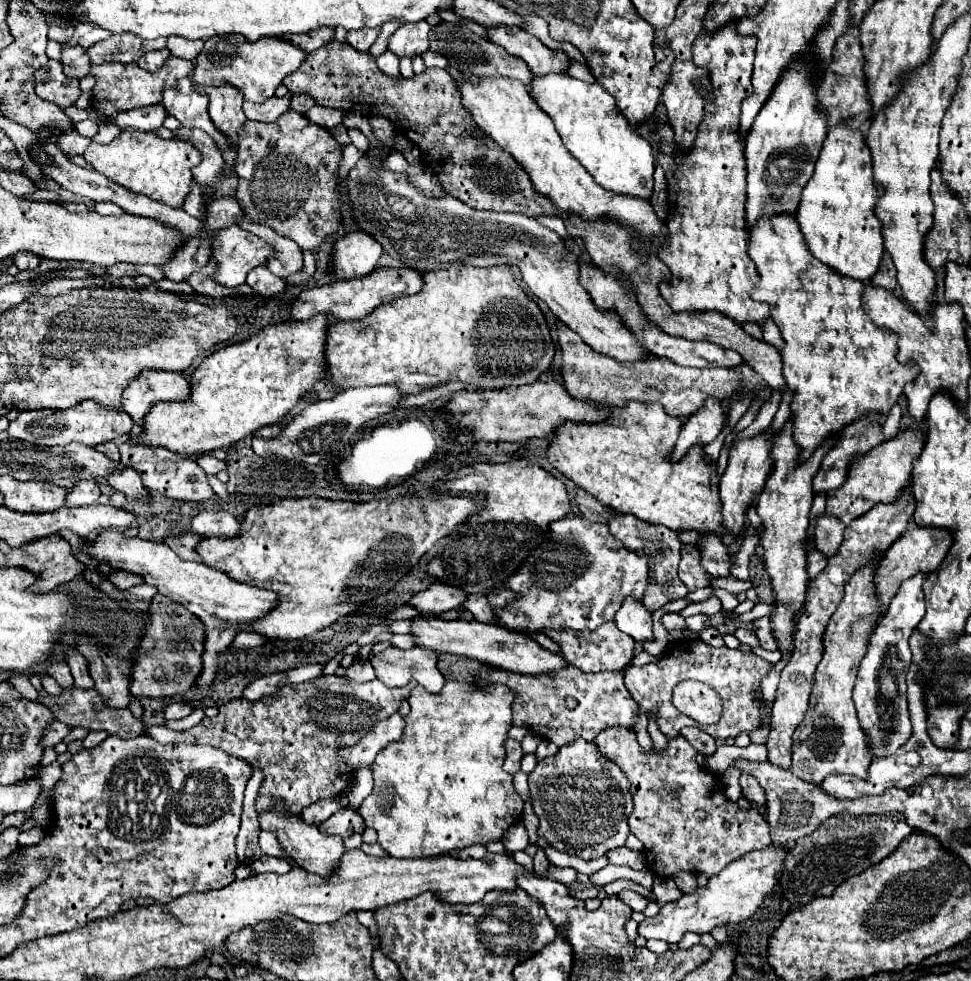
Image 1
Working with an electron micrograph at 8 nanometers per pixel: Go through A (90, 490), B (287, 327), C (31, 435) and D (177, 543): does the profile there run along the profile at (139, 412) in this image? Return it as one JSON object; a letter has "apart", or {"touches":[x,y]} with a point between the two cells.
{"A":"apart","B":{"touches":[168,401]},"C":{"touches":[129,416]},"D":"apart"}

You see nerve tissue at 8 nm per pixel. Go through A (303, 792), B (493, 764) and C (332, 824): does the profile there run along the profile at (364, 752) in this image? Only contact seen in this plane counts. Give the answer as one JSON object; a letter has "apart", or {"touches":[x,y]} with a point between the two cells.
{"A":{"touches":[359,741]},"B":{"touches":[389,743]},"C":"apart"}

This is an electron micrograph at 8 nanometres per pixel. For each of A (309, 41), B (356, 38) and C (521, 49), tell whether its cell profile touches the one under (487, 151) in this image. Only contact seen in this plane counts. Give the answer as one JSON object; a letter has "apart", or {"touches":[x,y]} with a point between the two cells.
{"A":{"touches":[321,46]},"B":{"touches":[356,48]},"C":"apart"}

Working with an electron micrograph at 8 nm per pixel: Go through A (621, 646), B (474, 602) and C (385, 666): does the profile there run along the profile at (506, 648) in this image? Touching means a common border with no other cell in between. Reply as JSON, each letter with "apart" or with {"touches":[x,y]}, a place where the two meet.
{"A":{"touches":[565,657]},"B":{"touches":[485,622]},"C":{"touches":[426,648]}}

